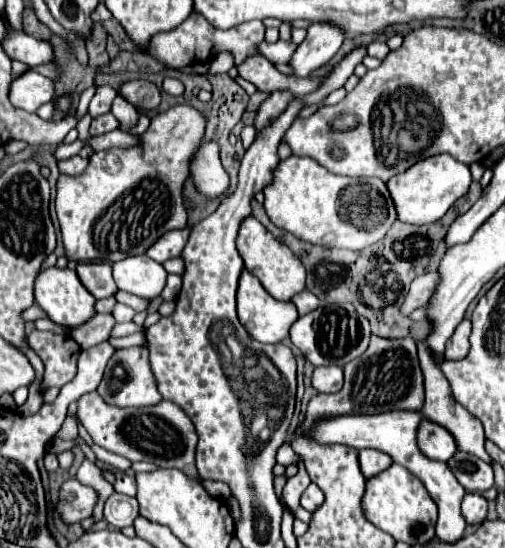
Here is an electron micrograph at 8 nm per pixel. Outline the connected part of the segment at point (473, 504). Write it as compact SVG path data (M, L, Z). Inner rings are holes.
M467 493L463 497L461 511L463 511L469 525L481 523L485 519L485 513L487 513L487 499L483 495L477 495L477 493Z

